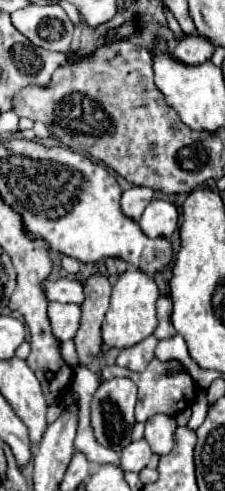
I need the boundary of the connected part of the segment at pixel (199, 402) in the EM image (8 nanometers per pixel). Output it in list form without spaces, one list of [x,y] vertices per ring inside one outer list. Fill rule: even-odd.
[[[200,391],[198,395],[196,395],[196,399],[194,399],[194,405],[192,405],[192,417],[190,417],[190,421],[188,421],[188,429],[192,429],[192,431],[196,431],[200,425],[202,425],[202,421],[204,421],[204,417],[206,417],[206,413],[208,413],[208,403],[206,403],[206,391]]]

